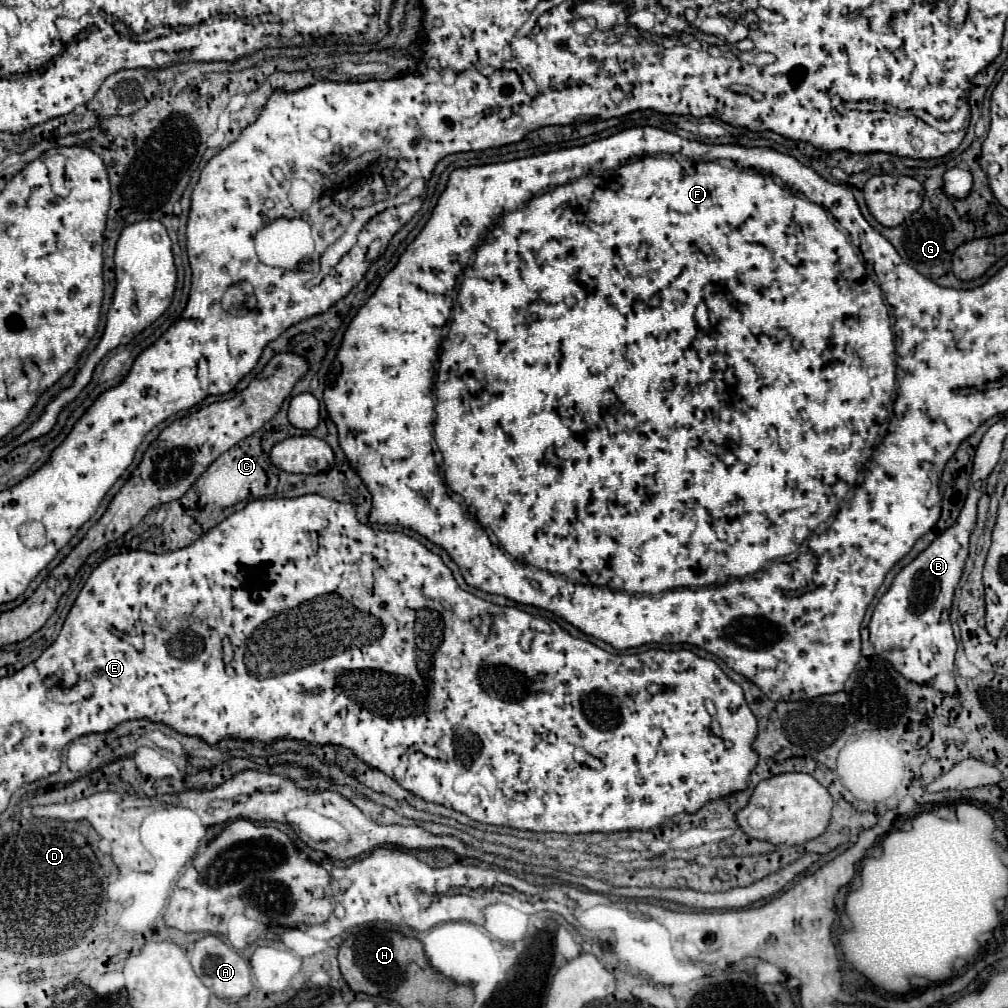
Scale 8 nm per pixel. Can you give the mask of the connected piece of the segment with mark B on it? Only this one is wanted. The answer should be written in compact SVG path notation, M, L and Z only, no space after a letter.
M970 487L959 520L941 532L911 564L907 564L895 576L891 588L875 606L869 622L871 642L881 658L889 660L903 678L917 684L929 684L947 694L955 692L953 658L957 652L949 610L967 560L969 536L975 528L977 503L982 495L983 489Z

